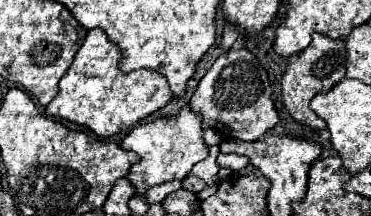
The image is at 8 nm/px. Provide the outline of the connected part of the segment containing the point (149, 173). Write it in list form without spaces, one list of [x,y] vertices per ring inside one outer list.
[[[190,103],[184,105],[176,113],[176,117],[162,117],[162,119],[134,127],[124,137],[122,147],[126,151],[140,155],[140,161],[134,163],[128,173],[130,181],[134,181],[134,185],[136,185],[136,193],[142,195],[148,187],[164,183],[164,181],[184,179],[190,173],[190,169],[194,167],[194,163],[206,159],[206,155],[208,155],[208,145],[206,145],[202,133],[204,133],[202,115],[194,113]]]

